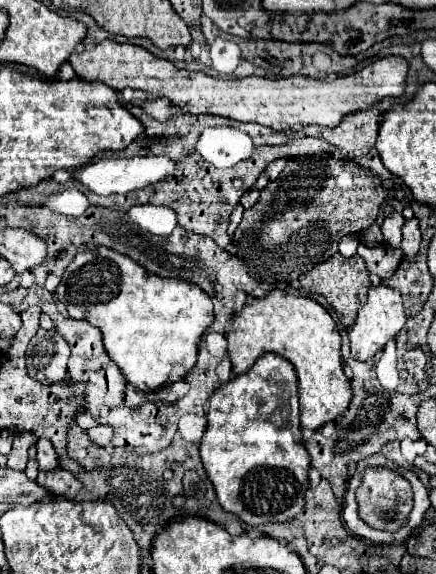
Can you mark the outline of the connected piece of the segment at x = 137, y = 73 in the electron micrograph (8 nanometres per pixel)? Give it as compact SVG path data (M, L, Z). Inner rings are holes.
M101 41L95 49L85 49L83 53L73 53L69 57L79 79L89 83L101 81L115 91L125 87L141 89L155 97L167 97L175 107L191 115L221 115L235 121L259 123L275 131L289 131L295 125L325 125L335 127L347 113L361 111L381 101L383 97L399 97L405 89L407 61L403 57L383 57L363 71L337 77L333 81L319 81L303 75L291 75L285 79L265 79L265 77L243 77L243 79L217 79L205 73L193 73L177 69L171 61L159 59L141 45Z

